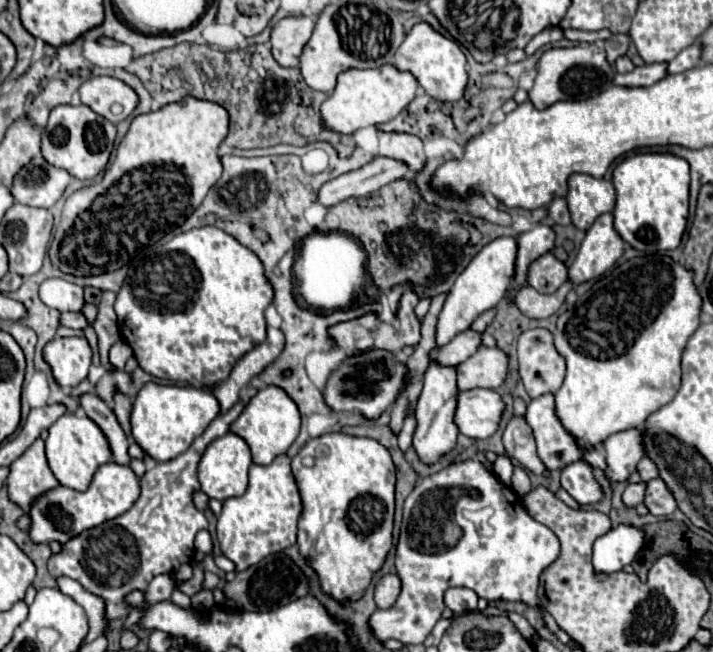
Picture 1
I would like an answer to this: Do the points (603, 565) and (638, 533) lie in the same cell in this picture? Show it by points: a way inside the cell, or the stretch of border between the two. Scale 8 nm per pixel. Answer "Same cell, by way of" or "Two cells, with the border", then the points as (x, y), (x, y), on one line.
Same cell, by way of (615, 543)

